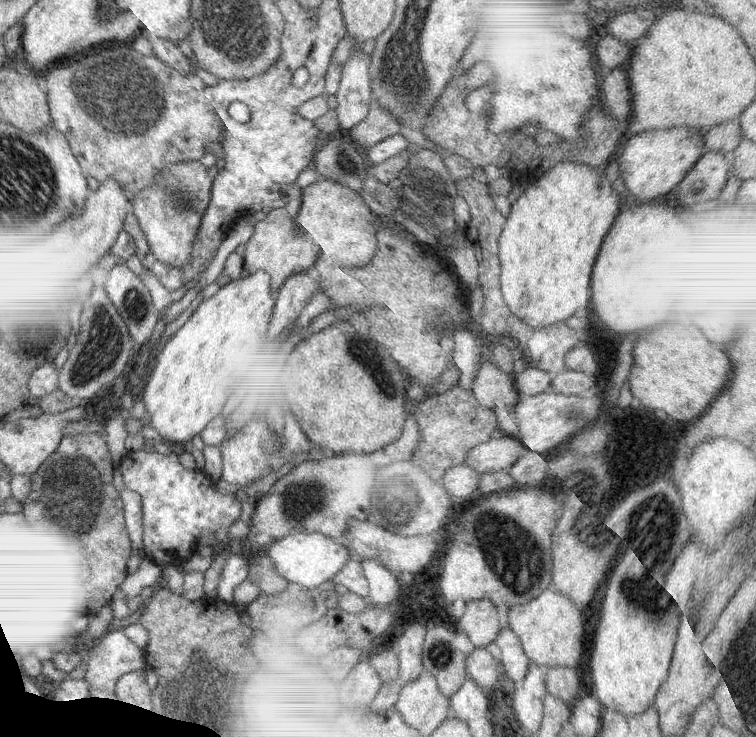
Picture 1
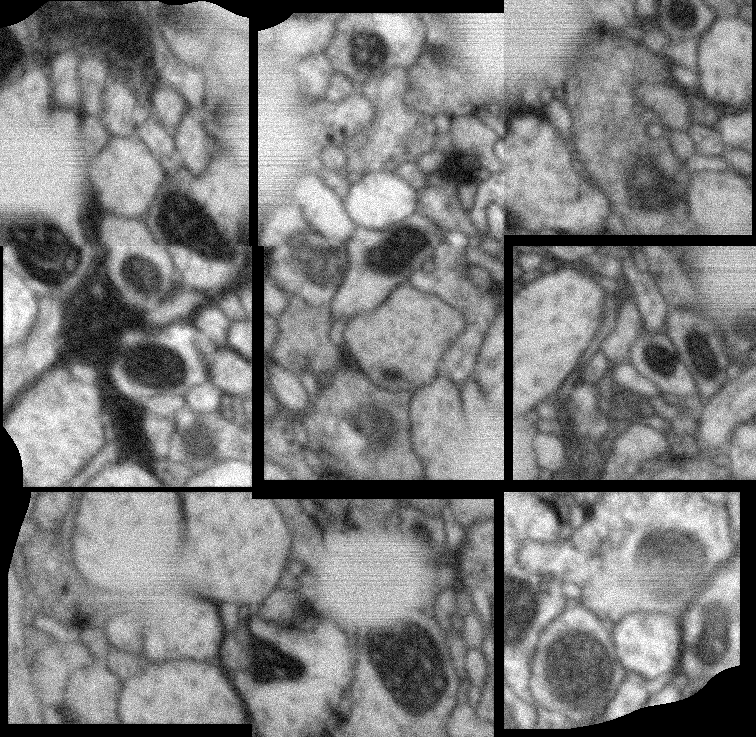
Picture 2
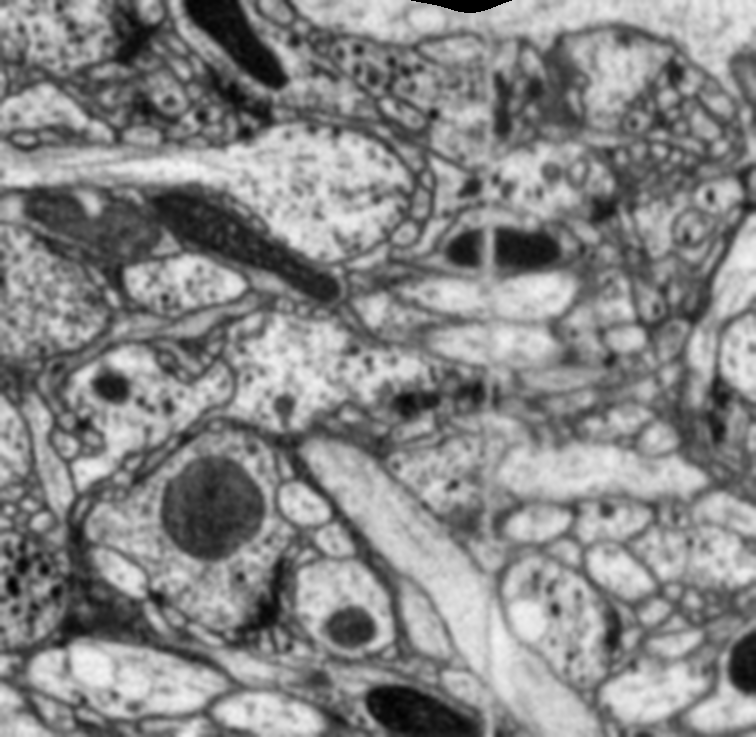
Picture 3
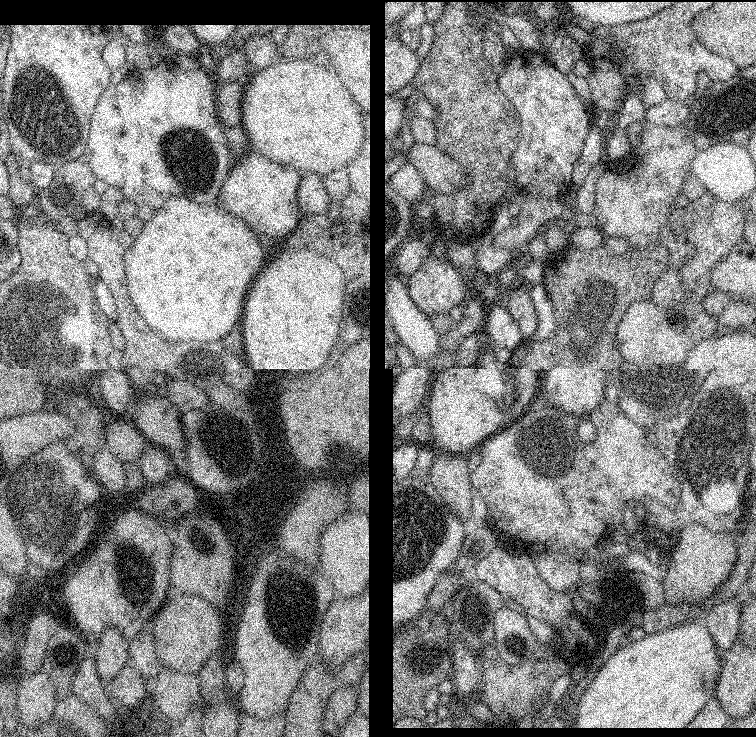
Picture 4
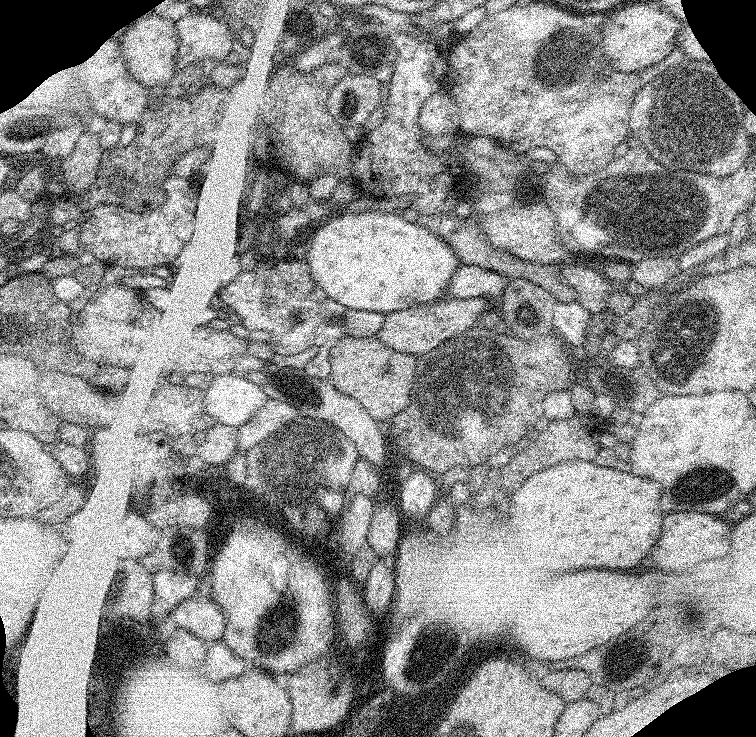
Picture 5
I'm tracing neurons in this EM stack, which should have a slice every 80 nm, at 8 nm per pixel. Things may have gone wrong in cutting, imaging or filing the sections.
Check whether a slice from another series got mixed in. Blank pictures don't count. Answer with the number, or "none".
3

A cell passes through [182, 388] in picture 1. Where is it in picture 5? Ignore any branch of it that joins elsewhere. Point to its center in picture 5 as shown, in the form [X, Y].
[375, 265]

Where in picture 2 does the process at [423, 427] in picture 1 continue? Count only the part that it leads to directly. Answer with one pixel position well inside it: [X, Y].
[302, 343]

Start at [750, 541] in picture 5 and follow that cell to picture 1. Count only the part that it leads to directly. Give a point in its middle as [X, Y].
[694, 70]

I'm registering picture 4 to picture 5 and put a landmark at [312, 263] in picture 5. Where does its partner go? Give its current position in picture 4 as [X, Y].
[602, 15]

